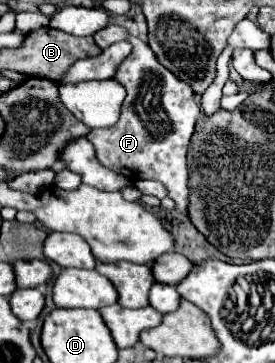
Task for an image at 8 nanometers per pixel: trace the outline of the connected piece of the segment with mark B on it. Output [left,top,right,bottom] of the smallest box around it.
[27,27,99,79]

